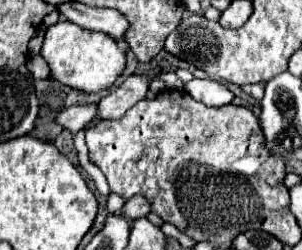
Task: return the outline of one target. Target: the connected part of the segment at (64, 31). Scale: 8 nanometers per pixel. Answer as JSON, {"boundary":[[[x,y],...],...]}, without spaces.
{"boundary":[[[59,19],[47,29],[41,55],[45,57],[53,79],[87,93],[111,89],[125,69],[125,51],[121,43],[113,41],[113,37],[105,37],[105,33],[81,29],[79,25],[65,19]]]}

